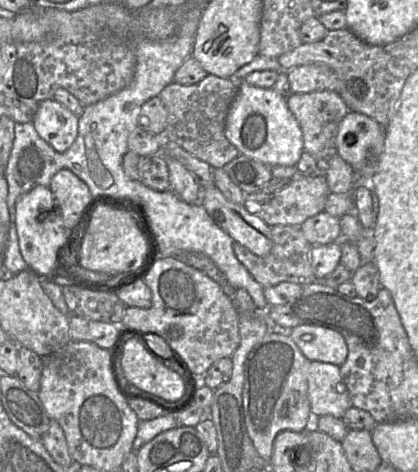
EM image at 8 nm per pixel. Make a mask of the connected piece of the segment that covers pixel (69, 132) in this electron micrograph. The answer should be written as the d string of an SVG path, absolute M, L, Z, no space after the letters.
M54 99L41 101L32 118L32 124L54 150L64 152L75 141L78 134L79 116Z

